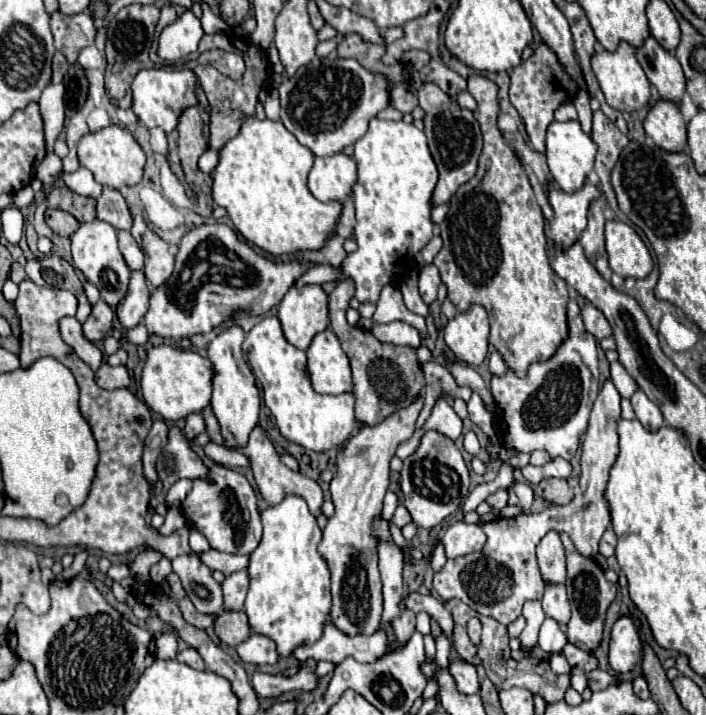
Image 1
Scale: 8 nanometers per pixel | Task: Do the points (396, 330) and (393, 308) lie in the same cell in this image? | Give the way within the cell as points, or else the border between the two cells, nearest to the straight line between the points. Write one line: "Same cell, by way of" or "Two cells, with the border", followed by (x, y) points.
Two cells, with the border (374, 324), (385, 324), (398, 320), (404, 321), (417, 328), (423, 339)

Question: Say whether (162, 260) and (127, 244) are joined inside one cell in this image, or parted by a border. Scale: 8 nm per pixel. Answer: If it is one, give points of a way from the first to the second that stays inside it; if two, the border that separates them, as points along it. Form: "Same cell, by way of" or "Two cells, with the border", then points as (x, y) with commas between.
Two cells, with the border (130, 230), (131, 235), (135, 238), (135, 241), (139, 244), (139, 247), (143, 250), (144, 253), (143, 270)

